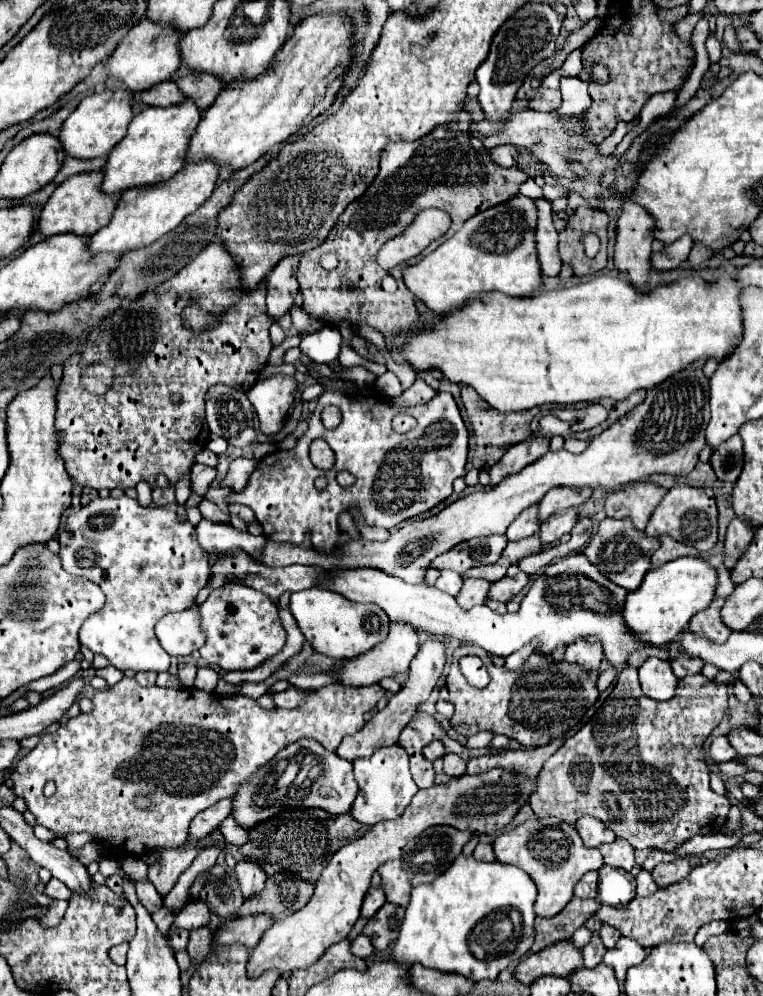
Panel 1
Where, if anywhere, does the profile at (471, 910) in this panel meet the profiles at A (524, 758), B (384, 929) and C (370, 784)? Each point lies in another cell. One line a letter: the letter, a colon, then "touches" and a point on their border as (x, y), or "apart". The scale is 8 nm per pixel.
A: apart
B: touches (400, 926)
C: apart

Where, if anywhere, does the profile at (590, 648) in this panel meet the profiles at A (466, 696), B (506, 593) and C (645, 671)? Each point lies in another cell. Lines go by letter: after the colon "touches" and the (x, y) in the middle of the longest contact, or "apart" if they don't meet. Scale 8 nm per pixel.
A: touches (580, 665)
B: apart
C: apart

